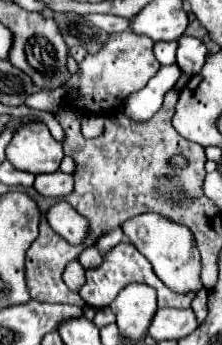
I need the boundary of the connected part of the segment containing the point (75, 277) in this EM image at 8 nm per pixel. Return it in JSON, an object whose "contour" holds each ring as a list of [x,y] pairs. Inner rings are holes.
{"contour":[[[78,259],[66,266],[62,278],[70,290],[79,291],[85,283],[85,270],[79,264]]]}

